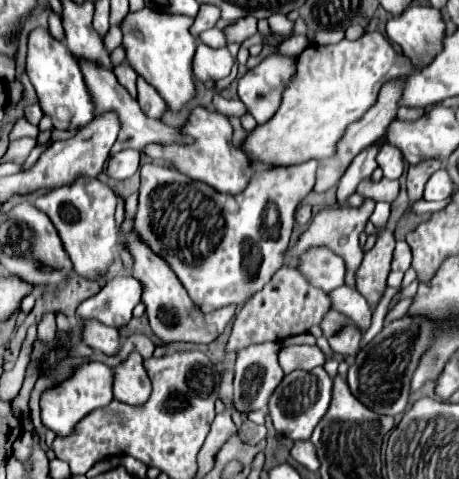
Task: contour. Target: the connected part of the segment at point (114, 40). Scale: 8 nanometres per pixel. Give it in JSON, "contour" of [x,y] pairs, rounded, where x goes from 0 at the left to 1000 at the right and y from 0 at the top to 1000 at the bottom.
{"contour":[[[253,50],[253,54],[244,54],[240,63],[235,63],[235,71],[227,75],[227,100],[235,104],[235,109],[244,109],[248,100],[257,100],[266,92],[266,71],[261,71],[261,54]]]}

